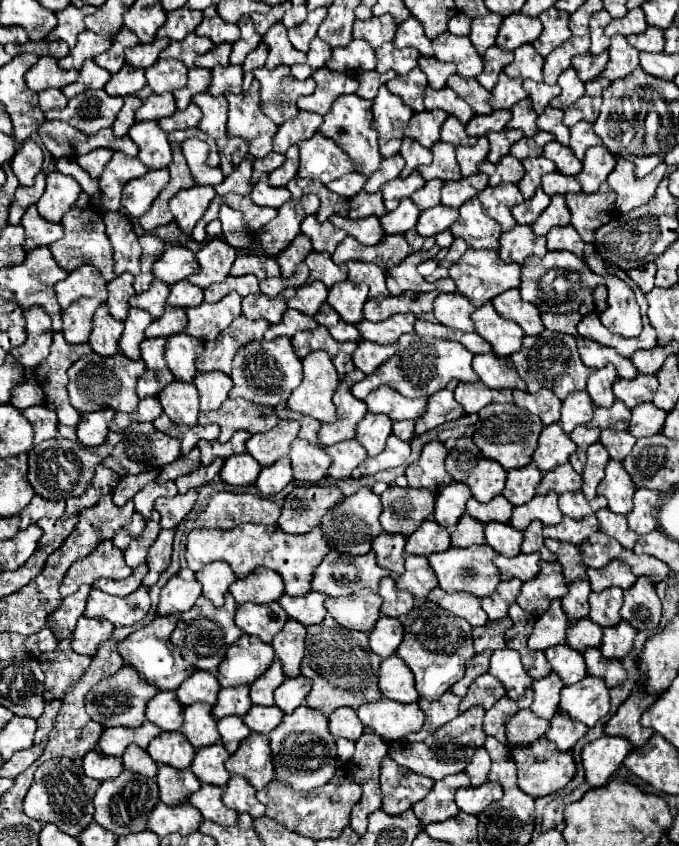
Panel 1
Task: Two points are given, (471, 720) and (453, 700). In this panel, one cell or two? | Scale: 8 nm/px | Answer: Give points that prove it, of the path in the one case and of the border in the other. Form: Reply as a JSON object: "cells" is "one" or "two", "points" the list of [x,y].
{"cells":"two","points":[[406,738],[411,742],[425,741],[430,738],[430,735],[434,734],[434,731],[438,730],[438,727],[449,723],[459,714]]}

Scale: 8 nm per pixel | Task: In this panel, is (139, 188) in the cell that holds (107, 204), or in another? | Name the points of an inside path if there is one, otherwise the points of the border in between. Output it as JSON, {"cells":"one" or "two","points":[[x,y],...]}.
{"cells":"two","points":[[122,210],[121,196],[124,185],[126,185],[128,181],[138,179],[138,177],[143,177],[146,173],[148,173],[149,170]]}

